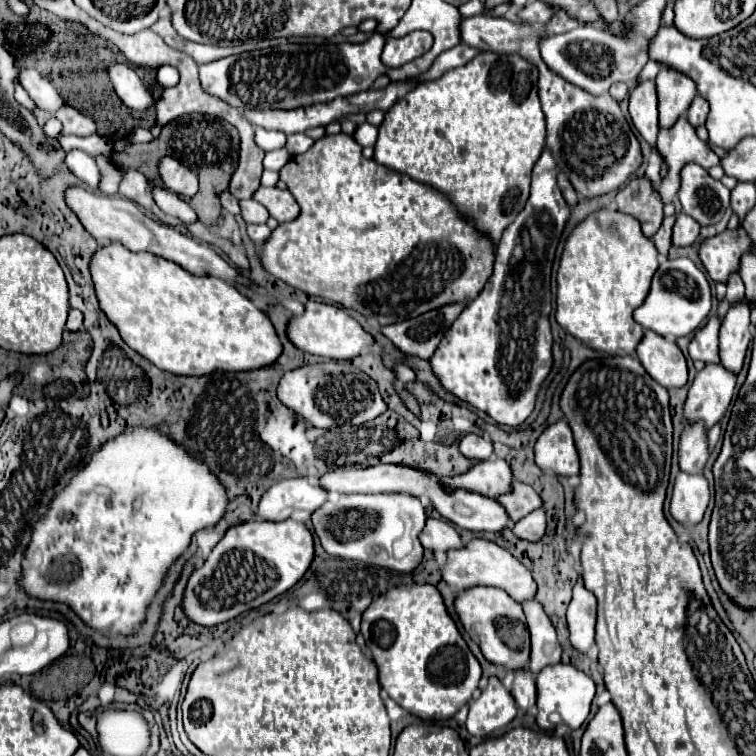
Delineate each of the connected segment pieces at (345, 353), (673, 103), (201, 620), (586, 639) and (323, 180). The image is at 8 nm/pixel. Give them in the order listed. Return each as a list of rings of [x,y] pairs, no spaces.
[[[307,301],[303,315],[291,317],[291,321],[287,323],[287,337],[297,349],[329,359],[353,359],[355,355],[359,355],[361,347],[373,343],[373,337],[365,333],[363,327],[341,307],[319,301]]]
[[[663,67],[655,79],[657,95],[659,95],[659,127],[669,129],[675,121],[687,113],[691,101],[695,99],[695,83],[679,71],[667,71]]]
[[[249,521],[231,527],[205,563],[195,569],[183,591],[185,617],[201,627],[215,627],[291,589],[313,561],[313,535],[301,521]]]
[[[579,577],[567,609],[567,623],[571,631],[571,645],[583,653],[595,643],[595,609],[595,595],[585,589],[583,579]]]
[[[325,135],[323,139],[315,141],[315,145],[303,153],[303,155],[295,155],[283,169],[281,169],[281,181],[287,183],[289,191],[293,193],[293,197],[297,199],[299,207],[301,207],[301,215],[299,219],[291,221],[291,223],[283,223],[279,225],[271,237],[267,239],[265,247],[263,247],[263,253],[261,253],[261,263],[263,267],[275,275],[277,279],[285,281],[287,285],[295,287],[295,289],[301,289],[305,291],[307,295],[315,295],[315,297],[323,297],[323,299],[329,299],[333,303],[339,303],[343,305],[345,309],[353,309],[353,311],[359,311],[361,315],[365,317],[375,317],[381,325],[391,325],[391,323],[399,323],[399,321],[405,321],[407,317],[413,319],[421,313],[427,313],[427,311],[433,311],[433,309],[439,309],[443,305],[449,305],[449,303],[471,303],[479,291],[483,289],[483,285],[487,283],[491,271],[493,271],[493,259],[495,259],[495,245],[491,243],[491,239],[487,239],[485,233],[481,233],[473,223],[469,223],[467,217],[459,215],[459,209],[451,203],[451,199],[447,199],[447,195],[443,195],[441,191],[425,185],[425,183],[419,183],[419,181],[413,181],[409,175],[405,173],[399,173],[399,171],[391,171],[387,169],[385,165],[379,165],[375,163],[373,159],[365,159],[363,153],[361,153],[361,147],[357,145],[357,141],[349,135]]]

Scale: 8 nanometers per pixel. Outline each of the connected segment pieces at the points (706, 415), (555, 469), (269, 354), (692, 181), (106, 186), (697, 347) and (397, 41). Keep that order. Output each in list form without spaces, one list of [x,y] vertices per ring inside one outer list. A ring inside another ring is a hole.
[[[705,365],[705,369],[697,373],[685,401],[687,421],[703,421],[705,431],[719,423],[731,403],[735,381],[737,377],[723,371],[721,365]]]
[[[565,419],[543,431],[535,445],[535,461],[543,471],[573,477],[579,475],[579,455]]]
[[[121,243],[97,249],[91,257],[91,279],[101,311],[117,327],[121,339],[161,371],[175,375],[209,375],[213,371],[251,371],[275,363],[281,343],[269,317],[233,285],[211,275],[193,275],[181,265],[153,253],[131,253]]]
[[[691,163],[681,171],[679,201],[683,211],[705,227],[721,221],[725,215],[729,207],[729,189],[713,179],[703,167]]]
[[[97,157],[97,163],[99,163],[99,169],[103,171],[103,183],[99,185],[101,193],[105,195],[115,195],[117,193],[117,187],[119,187],[119,181],[121,181],[121,173],[117,169],[117,165],[105,161],[105,157]]]
[[[711,315],[707,325],[701,327],[693,341],[689,343],[689,355],[691,359],[697,359],[697,361],[703,361],[703,363],[719,363],[719,341],[717,341],[717,335],[719,335],[719,317],[717,315]]]
[[[420,31],[420,40],[406,42],[405,38],[388,38],[381,59],[387,67],[400,67],[427,52],[433,44],[433,36]]]

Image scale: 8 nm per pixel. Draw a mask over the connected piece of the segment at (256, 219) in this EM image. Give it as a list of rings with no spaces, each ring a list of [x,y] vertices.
[[[255,199],[241,201],[241,215],[249,225],[261,225],[261,223],[267,223],[269,219],[269,211],[263,205],[259,205]]]

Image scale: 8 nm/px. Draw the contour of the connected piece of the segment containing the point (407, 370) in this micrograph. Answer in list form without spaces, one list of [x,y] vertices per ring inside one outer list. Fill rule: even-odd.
[[[399,363],[393,367],[393,373],[395,373],[395,379],[401,383],[401,385],[407,385],[407,383],[413,383],[415,381],[415,371],[407,365],[407,363]]]

